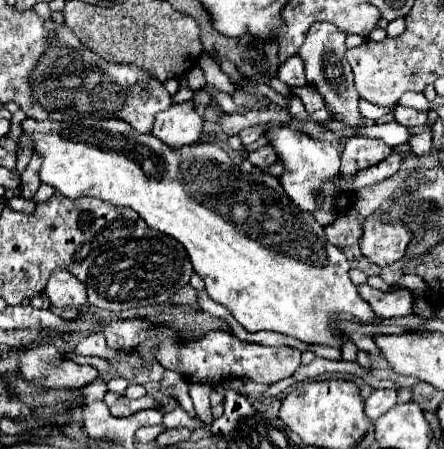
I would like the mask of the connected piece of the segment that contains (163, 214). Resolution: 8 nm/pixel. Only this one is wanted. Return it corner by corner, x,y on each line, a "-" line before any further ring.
26,117
22,121
22,131
28,133
34,139
34,151
42,155
42,169
40,169
40,179
42,183
58,189
62,195
66,195
68,199
78,199
78,197
96,197
102,201
108,201
116,207
130,207
134,209
152,229
174,237
176,241
180,241
184,245
184,249
188,251
188,257
194,265
194,271
204,279
206,283
206,291
208,295
220,303
222,307
226,307
232,317
250,333
254,331
276,331
276,333
284,333
290,337
296,337
304,343
318,343
318,345
330,345
330,347
340,347
342,339
336,337
334,325
330,325
328,317
332,313
348,313
354,315
356,319
360,319
362,323
370,323
376,315
372,313
370,305
358,295
356,285
350,281
350,265
346,255
342,253
342,249
334,247
326,235
324,235
324,227
314,219
314,215
310,215
310,211
302,211
300,207
296,207
292,203
290,207
290,197
286,195
286,191
282,189
280,181
268,173
248,173
242,171
236,163
232,163
232,159
228,157
226,151
222,151
218,145
184,145
182,149
172,149
166,143
162,143
160,139
156,139
154,135
142,135
138,131
134,131
128,123
122,123
122,119
84,119
84,121
36,121

